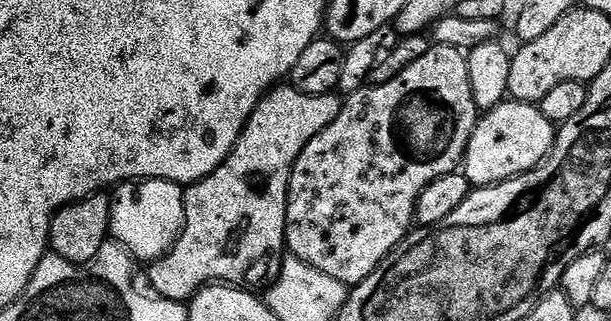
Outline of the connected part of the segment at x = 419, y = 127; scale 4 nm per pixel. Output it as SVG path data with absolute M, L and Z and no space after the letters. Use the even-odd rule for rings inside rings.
M433 44L431 48L426 50L421 57L414 58L397 77L392 77L381 85L369 84L357 93L351 94L341 104L338 119L334 119L330 127L326 127L314 139L310 139L310 143L304 148L302 155L298 155L292 168L288 184L288 210L284 232L287 252L293 257L302 259L302 263L310 263L310 267L326 275L334 275L334 279L338 279L345 287L355 287L358 283L362 283L362 279L369 277L378 267L378 263L382 263L382 259L386 259L386 255L390 255L390 251L394 251L394 247L398 247L398 243L404 241L414 228L416 201L420 198L422 191L434 179L440 179L447 173L457 172L458 166L464 160L464 152L468 149L468 140L478 120L478 110L470 87L468 58L465 50L455 49L449 45Z

